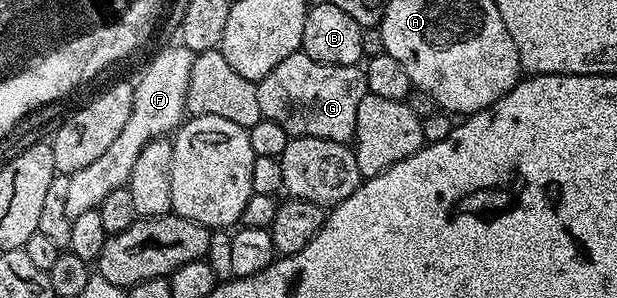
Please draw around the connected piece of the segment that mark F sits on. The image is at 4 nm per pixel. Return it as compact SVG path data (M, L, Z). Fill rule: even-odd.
M175 46L166 48L146 68L142 81L134 84L134 101L132 114L128 114L128 123L120 135L96 158L96 162L84 166L84 170L76 170L70 175L68 182L68 199L66 208L70 217L84 214L84 210L97 208L108 198L108 194L117 188L127 187L130 183L132 166L136 166L136 158L148 146L148 142L173 133L183 123L187 115L186 95L188 94L188 78L192 70L195 53L187 48Z

